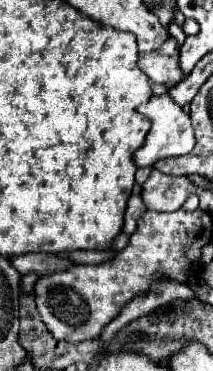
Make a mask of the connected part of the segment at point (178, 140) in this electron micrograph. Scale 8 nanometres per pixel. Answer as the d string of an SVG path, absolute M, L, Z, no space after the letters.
M168 95L150 97L150 101L146 105L140 105L138 111L152 121L152 127L150 127L150 131L146 135L144 145L134 153L136 167L152 167L158 159L186 155L186 153L190 153L194 149L196 141L194 141L194 129L190 125L190 117Z

